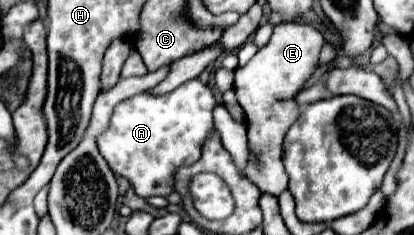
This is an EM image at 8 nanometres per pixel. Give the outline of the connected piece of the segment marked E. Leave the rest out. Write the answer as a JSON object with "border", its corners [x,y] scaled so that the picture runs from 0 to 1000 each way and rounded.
{"border":[[[676,98],[671,115],[662,115],[647,191],[633,200],[589,285],[575,285],[565,302],[565,387],[575,438],[594,481],[604,634],[633,685],[633,719],[599,702],[594,745],[638,821],[671,838],[696,787],[696,745],[681,702],[681,600],[700,532],[729,481],[715,404],[729,387],[734,353],[768,294],[768,243],[778,191],[783,191],[783,157],[754,106]]]}

